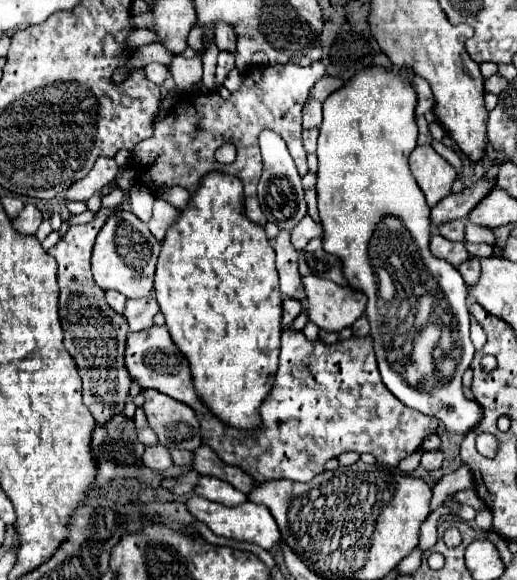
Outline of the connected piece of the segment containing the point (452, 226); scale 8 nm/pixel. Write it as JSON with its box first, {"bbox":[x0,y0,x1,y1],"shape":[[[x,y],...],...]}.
{"bbox":[437,219,465,241],"shape":[[[457,219],[457,221],[445,223],[437,231],[449,241],[465,241],[465,219]]]}

